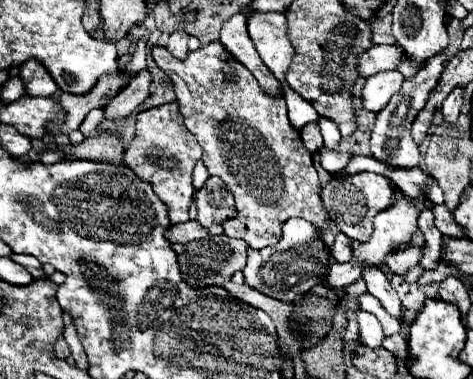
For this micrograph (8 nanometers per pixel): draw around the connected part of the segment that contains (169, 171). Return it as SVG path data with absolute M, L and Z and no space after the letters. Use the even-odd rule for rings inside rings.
M166 103L138 113L136 133L132 147L124 151L124 165L130 167L138 179L152 185L154 193L168 207L170 225L188 221L188 209L194 197L192 169L202 157L202 147L196 143L194 135L184 127L184 119L178 111L178 103Z

